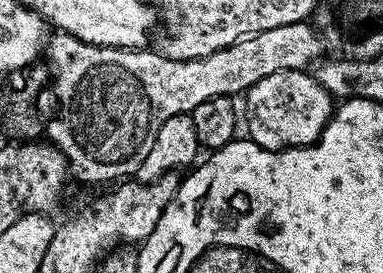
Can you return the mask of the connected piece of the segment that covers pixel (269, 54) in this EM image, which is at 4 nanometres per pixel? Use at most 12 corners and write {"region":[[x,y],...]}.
{"region":[[308,21],[180,62],[57,32],[48,141],[79,181],[136,175],[159,128],[312,67]]}

